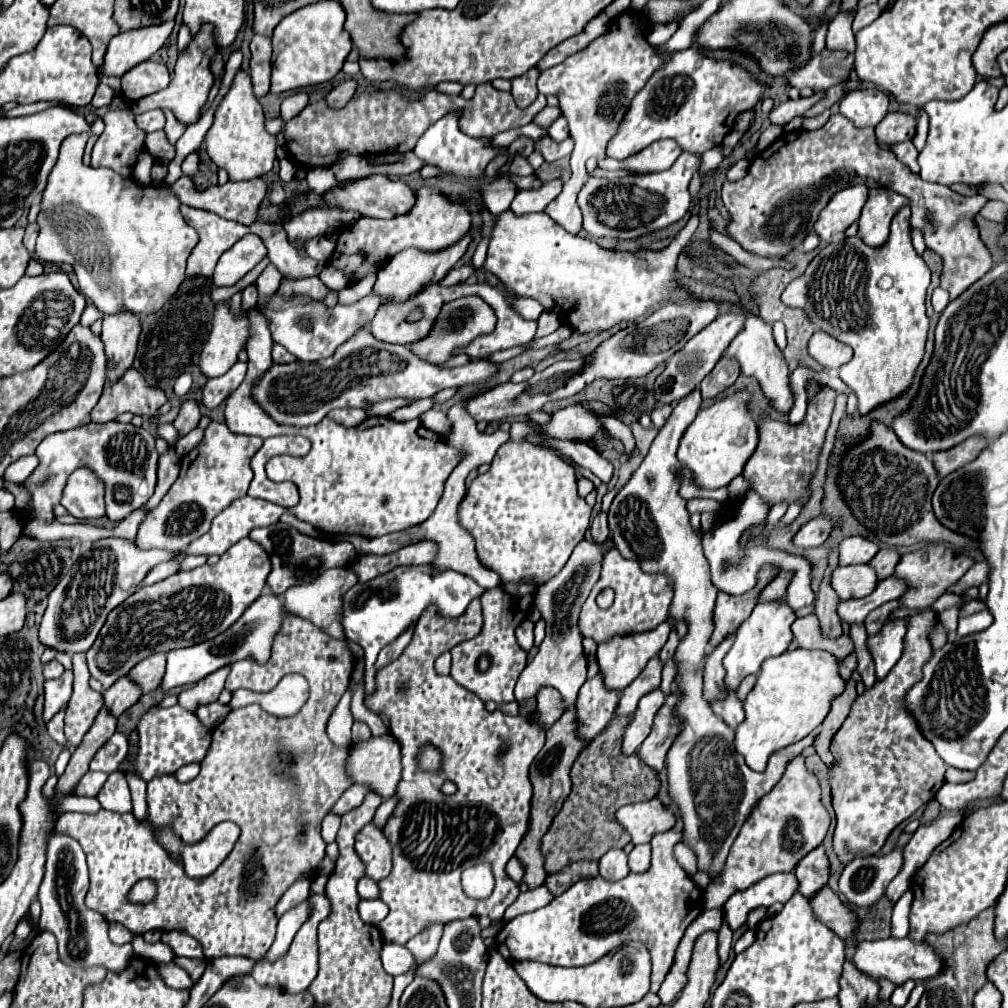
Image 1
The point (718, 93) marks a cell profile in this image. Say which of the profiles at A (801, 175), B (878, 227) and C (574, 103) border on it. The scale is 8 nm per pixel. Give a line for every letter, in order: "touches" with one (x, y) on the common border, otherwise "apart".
A: apart
B: apart
C: touches (630, 103)

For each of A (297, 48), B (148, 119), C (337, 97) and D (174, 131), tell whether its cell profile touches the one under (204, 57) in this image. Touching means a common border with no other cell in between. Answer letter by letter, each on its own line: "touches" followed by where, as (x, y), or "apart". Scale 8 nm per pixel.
A: apart
B: touches (148, 110)
C: apart
D: touches (175, 116)

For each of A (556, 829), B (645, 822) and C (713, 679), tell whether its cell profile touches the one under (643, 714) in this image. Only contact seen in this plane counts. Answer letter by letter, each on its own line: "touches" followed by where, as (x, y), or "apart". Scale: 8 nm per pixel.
A: touches (622, 739)
B: apart
C: apart

